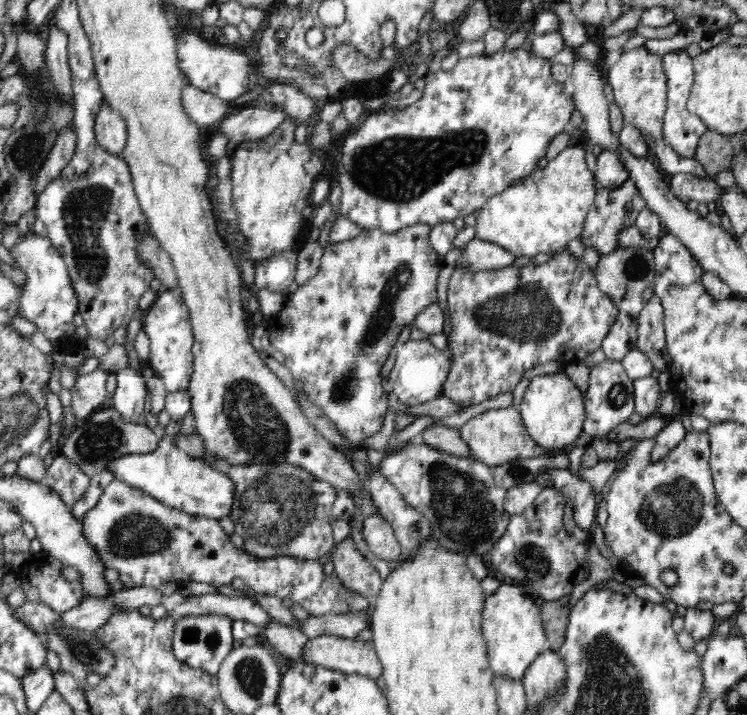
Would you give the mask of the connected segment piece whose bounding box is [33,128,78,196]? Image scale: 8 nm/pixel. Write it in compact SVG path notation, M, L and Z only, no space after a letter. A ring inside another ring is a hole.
M72 128L59 130L58 140L54 144L54 148L50 150L48 158L44 161L41 169L33 178L33 191L38 196L45 186L52 182L67 167L68 162L72 160L72 156L76 150L76 133Z

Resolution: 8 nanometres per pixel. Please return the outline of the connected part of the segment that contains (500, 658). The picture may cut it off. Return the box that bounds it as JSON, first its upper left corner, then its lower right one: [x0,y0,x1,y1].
[481,583,548,680]

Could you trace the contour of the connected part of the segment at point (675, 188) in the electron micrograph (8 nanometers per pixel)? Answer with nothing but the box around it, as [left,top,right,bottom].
[669,173,725,204]

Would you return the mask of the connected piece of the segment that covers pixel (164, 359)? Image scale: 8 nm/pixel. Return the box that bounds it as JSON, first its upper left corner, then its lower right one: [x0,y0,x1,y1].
[142,287,194,392]

